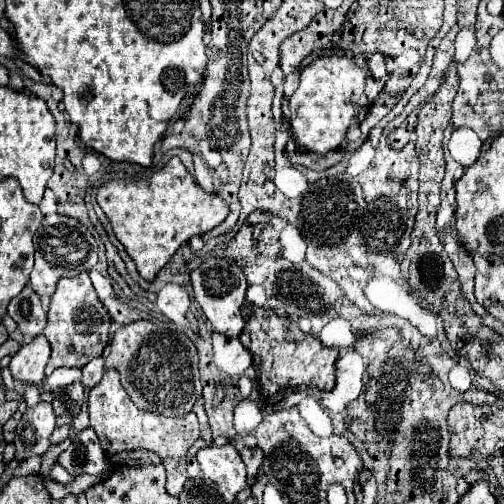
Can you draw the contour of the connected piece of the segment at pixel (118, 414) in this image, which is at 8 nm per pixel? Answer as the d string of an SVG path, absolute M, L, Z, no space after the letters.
M105 369L101 383L89 391L87 403L89 403L91 427L95 429L101 443L105 437L107 441L105 449L109 449L109 453L147 449L155 451L159 457L165 457L165 431L183 431L179 419L167 419L163 415L155 415L151 411L141 411L139 407L135 407L129 395L125 393L119 381L119 373L115 369Z

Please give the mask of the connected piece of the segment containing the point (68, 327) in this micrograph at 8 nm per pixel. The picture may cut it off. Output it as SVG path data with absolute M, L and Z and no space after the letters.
M87 271L73 279L59 279L57 291L51 297L51 307L47 313L47 327L43 329L43 335L51 345L51 359L45 367L45 375L51 375L59 367L81 369L85 363L99 357L109 341L109 325L109 313L99 301Z

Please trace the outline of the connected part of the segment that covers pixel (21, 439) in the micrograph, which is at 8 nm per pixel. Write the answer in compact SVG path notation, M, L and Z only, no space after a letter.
M37 403L27 409L15 431L15 459L25 461L33 455L43 455L51 445L51 433L55 431L55 413L51 403Z

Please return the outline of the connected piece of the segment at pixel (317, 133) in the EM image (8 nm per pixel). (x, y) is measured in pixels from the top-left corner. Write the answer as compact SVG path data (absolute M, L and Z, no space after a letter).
M345 55L319 57L307 65L301 71L301 83L297 91L289 97L291 129L297 145L321 155L343 145L356 108L369 104L364 92L366 81L367 69L357 67L357 63Z

